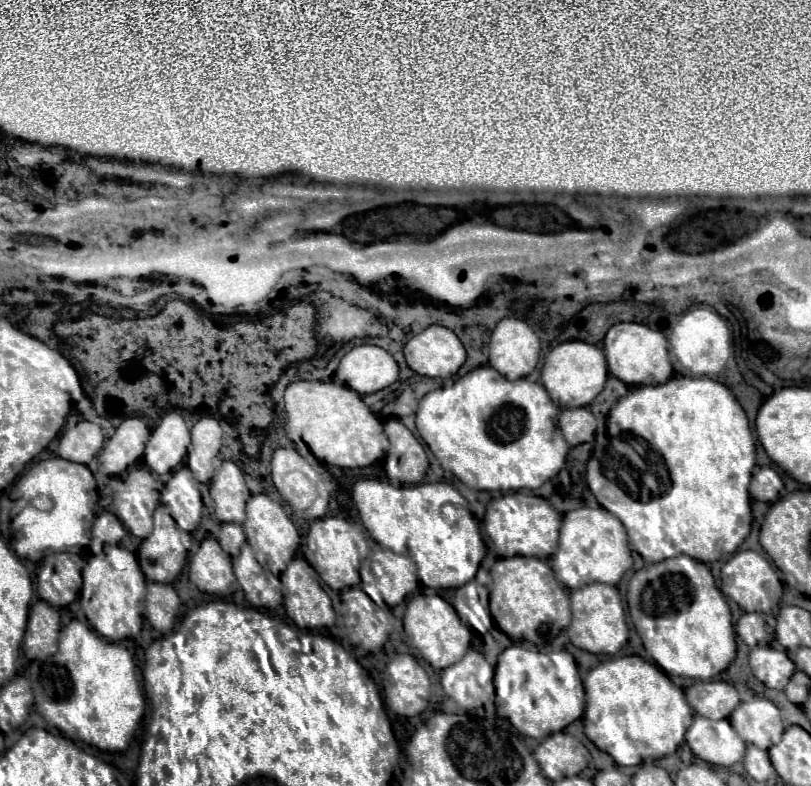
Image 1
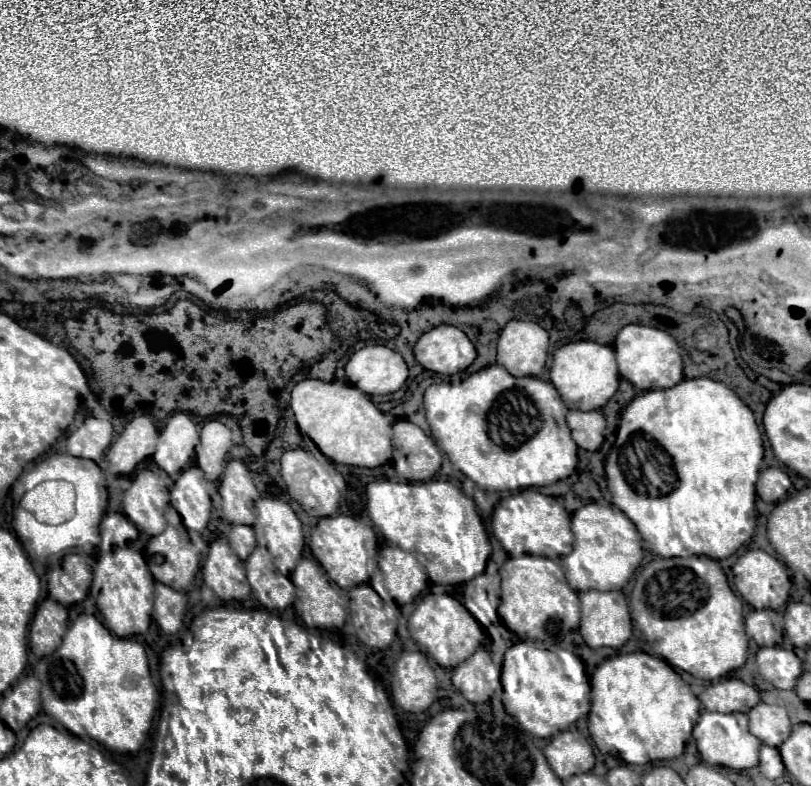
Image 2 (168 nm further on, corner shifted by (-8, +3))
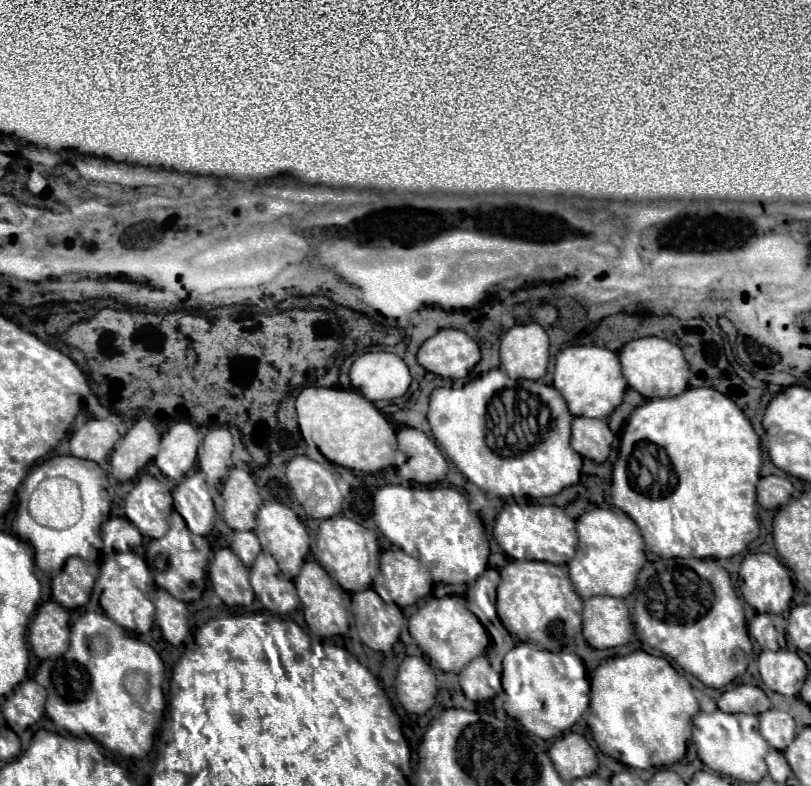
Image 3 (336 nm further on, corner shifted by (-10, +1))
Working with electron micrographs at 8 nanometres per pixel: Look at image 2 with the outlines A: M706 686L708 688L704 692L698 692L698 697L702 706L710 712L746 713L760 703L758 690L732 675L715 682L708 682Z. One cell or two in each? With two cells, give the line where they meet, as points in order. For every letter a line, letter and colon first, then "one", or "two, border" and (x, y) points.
A: one

